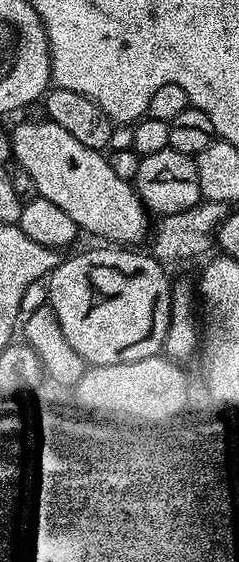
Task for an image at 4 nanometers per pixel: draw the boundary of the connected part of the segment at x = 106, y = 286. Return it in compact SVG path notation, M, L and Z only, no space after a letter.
M134 248L106 249L110 250L86 250L71 258L63 257L48 275L48 304L56 312L56 320L60 320L60 332L90 366L128 364L155 357L166 345L171 279L166 279L163 263L149 253L137 254Z

